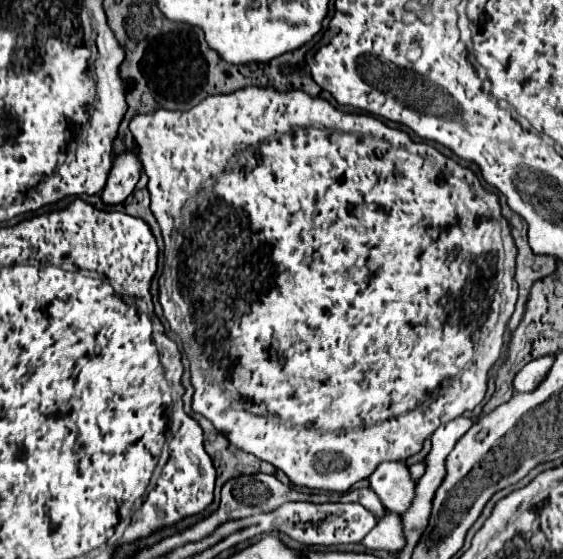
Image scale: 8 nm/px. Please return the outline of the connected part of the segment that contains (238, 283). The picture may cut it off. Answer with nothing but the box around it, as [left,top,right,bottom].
[130,86,518,492]

